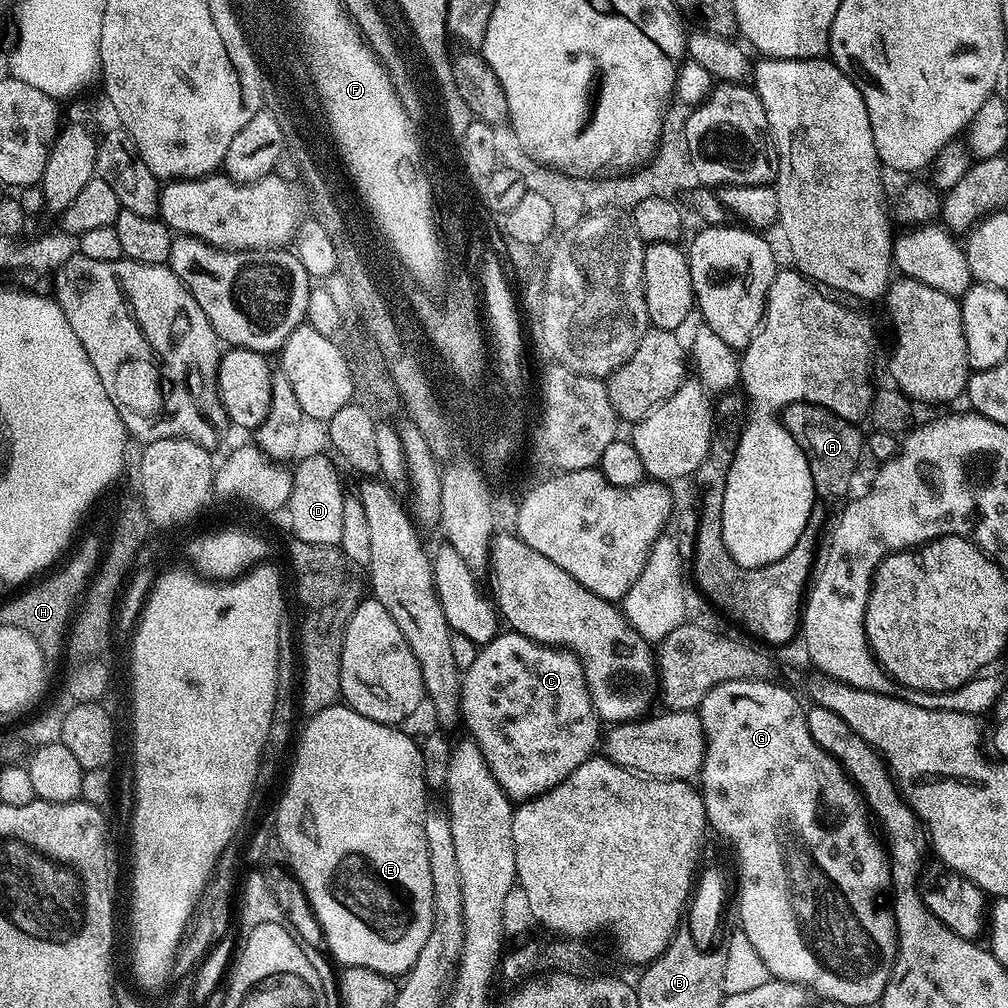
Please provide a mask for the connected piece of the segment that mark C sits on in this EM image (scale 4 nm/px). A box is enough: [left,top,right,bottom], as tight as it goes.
[460,630,602,802]

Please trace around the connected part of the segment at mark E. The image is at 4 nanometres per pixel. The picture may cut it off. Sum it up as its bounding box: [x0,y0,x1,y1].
[274,702,434,978]

